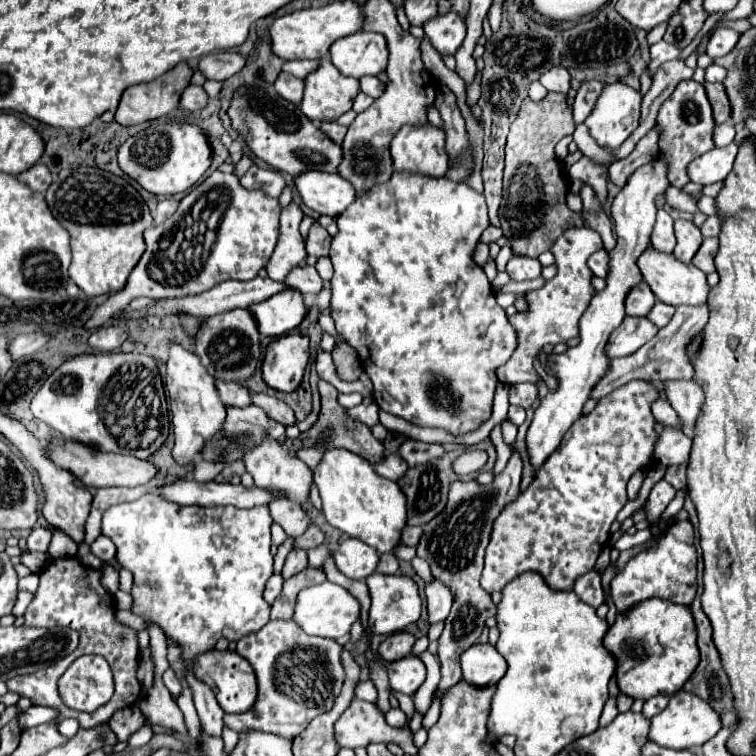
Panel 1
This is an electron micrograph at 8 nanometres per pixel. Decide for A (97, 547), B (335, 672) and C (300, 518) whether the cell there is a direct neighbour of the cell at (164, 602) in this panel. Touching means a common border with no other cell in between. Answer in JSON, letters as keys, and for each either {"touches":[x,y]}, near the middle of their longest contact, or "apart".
{"A":{"touches":[112,543]},"B":{"touches":[254,631]},"C":{"touches":[269,514]}}

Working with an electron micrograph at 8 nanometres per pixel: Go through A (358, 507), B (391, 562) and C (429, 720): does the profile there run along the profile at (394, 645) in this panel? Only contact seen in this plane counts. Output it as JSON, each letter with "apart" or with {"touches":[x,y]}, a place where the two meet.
{"A":"apart","B":"apart","C":"apart"}

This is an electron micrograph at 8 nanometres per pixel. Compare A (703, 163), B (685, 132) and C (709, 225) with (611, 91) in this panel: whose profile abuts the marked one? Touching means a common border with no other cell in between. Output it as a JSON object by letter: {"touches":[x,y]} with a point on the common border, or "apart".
{"A":"apart","B":"apart","C":"apart"}

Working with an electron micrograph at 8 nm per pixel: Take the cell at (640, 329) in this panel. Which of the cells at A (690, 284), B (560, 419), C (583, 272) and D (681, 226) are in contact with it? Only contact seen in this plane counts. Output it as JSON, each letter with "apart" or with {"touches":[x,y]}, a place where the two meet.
{"A":"apart","B":{"touches":[608,338]},"C":"apart","D":"apart"}

